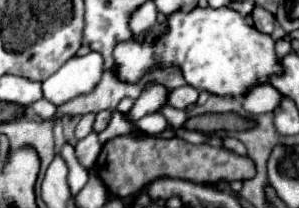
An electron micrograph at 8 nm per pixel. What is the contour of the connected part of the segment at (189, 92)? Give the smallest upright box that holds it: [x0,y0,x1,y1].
[169,85,199,109]

